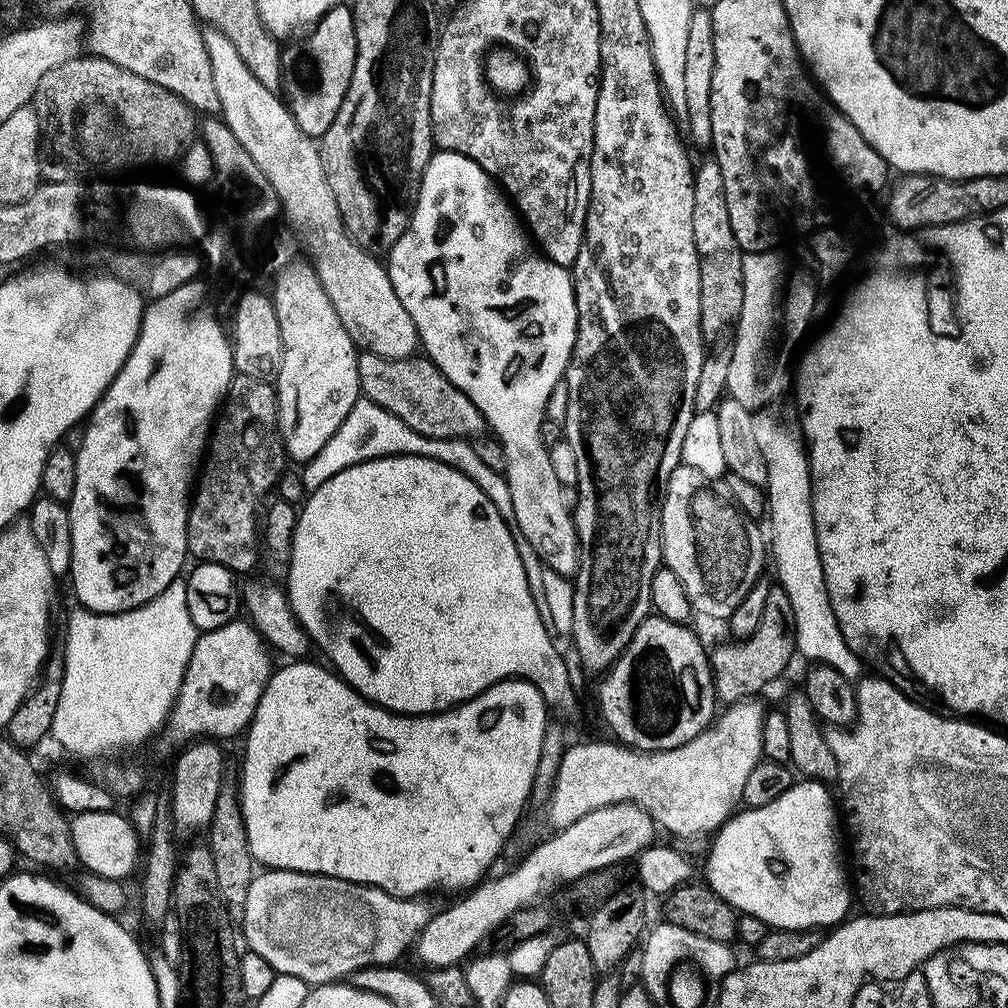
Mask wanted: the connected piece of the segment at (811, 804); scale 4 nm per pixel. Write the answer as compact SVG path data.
M796 782L778 798L770 801L769 804L764 804L761 808L745 807L743 810L737 811L731 818L725 820L723 826L711 837L711 840L713 839L712 844L710 840L710 847L706 852L708 861L704 864L705 878L703 877L703 879L706 881L707 887L711 888L714 894L721 896L731 908L735 908L737 913L749 912L750 915L757 916L762 923L768 924L764 926L771 926L773 929L824 930L829 926L839 925L849 915L849 913L847 914L848 907L851 906L852 900L854 904L854 892L850 887L849 877L847 880L840 873L840 864L836 861L836 816L838 820L838 808L837 805L836 808L832 805L832 796L824 788L827 787L820 782Z

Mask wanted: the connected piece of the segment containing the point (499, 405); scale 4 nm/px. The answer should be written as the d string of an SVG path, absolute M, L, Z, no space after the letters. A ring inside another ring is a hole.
M436 150L433 151L430 162L424 171L424 177L420 183L420 194L416 197L416 207L412 209L412 223L402 234L402 238L394 245L392 251L387 253L386 267L388 277L392 279L394 290L406 306L406 314L416 327L416 335L422 348L425 348L427 359L437 364L478 406L478 410L484 416L484 423L498 439L504 443L504 465L503 471L506 473L506 479L510 486L510 498L514 498L514 518L518 518L518 527L522 534L526 534L526 542L538 550L538 554L544 559L545 565L552 568L560 576L571 577L575 573L576 566L580 562L580 539L576 536L576 522L573 513L568 512L562 496L566 493L565 485L560 483L558 474L554 474L552 465L552 454L549 445L546 443L542 429L546 419L545 408L551 391L554 390L556 383L562 380L568 367L568 360L572 357L572 347L576 341L576 295L572 289L572 277L569 269L558 266L547 256L541 254L534 247L521 217L518 215L515 207L506 199L505 193L494 183L491 176L484 172L470 157L463 156L460 152L453 150ZM516 296L524 296L524 320L516 320Z

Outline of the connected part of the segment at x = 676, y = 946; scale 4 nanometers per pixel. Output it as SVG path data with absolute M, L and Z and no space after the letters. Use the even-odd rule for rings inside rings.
M667 920L661 921L661 924L656 925L652 930L649 929L642 944L643 974L641 983L655 1005L665 1005L668 991L667 980L674 968L690 961L707 979L720 980L735 971L736 962L734 962L732 950L729 945L714 942L713 939L702 938L700 935Z

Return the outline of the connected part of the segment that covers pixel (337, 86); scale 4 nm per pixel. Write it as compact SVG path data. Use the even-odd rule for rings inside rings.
M339 2L329 9L304 37L304 44L287 49L282 60L282 94L294 122L305 136L319 138L330 130L354 74L356 58L355 23L352 8Z

